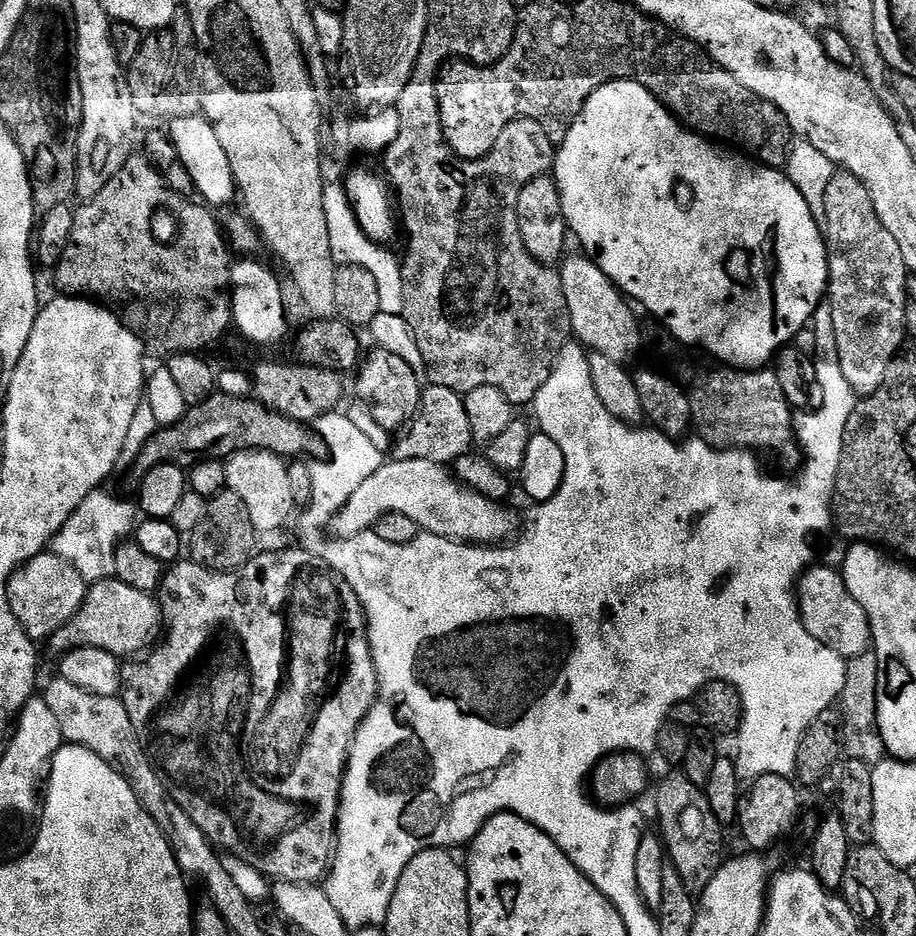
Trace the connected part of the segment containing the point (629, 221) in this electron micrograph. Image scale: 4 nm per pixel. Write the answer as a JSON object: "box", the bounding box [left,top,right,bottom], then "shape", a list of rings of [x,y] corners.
{"box":[554,80,829,368],"shape":[[[611,80],[608,84],[603,84],[601,88],[596,90],[592,97],[589,98],[588,104],[585,106],[584,111],[572,121],[570,127],[567,129],[568,132],[564,136],[564,145],[559,145],[556,153],[556,162],[554,165],[554,179],[558,186],[560,193],[562,194],[562,204],[564,206],[564,213],[568,219],[569,229],[573,233],[576,232],[580,235],[580,244],[594,257],[596,264],[604,273],[611,278],[616,284],[617,288],[624,293],[625,297],[629,301],[641,304],[646,311],[652,316],[657,316],[662,323],[665,324],[667,331],[671,335],[675,336],[676,339],[681,340],[686,346],[693,346],[692,344],[701,344],[706,351],[712,356],[717,356],[720,359],[721,365],[729,368],[763,368],[773,363],[774,357],[781,350],[789,347],[793,343],[792,340],[804,327],[813,323],[816,311],[825,303],[826,297],[829,295],[828,288],[828,245],[826,243],[825,233],[822,231],[821,221],[817,216],[810,210],[810,206],[806,202],[806,198],[802,198],[802,194],[798,190],[798,186],[794,186],[794,182],[788,179],[787,171],[779,168],[770,168],[767,166],[761,166],[755,159],[749,158],[747,155],[741,154],[739,151],[731,152],[731,147],[725,146],[720,142],[713,142],[709,137],[701,136],[699,132],[693,132],[691,128],[685,126],[681,121],[677,120],[673,109],[669,107],[665,101],[661,100],[659,95],[655,91],[652,92],[647,83],[639,80]]]}

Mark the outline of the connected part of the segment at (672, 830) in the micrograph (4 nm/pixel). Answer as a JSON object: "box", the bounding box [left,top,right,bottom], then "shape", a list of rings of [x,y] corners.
{"box":[658,774,726,894],"shape":[[[683,774],[675,775],[666,777],[664,785],[660,788],[660,829],[658,832],[668,850],[671,867],[679,872],[684,880],[684,885],[693,894],[700,894],[717,876],[720,868],[726,862],[726,855],[724,856],[724,832],[726,832],[726,828],[725,825],[718,822],[714,810],[710,810],[707,791],[701,785],[690,782],[690,778],[686,778]]]}

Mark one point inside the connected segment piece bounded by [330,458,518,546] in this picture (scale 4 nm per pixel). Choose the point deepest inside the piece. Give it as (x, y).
(428, 492)

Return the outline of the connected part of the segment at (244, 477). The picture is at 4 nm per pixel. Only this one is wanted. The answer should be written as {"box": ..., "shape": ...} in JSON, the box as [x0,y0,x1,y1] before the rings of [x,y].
{"box":[223,452,294,533],"shape":[[[236,452],[223,461],[223,465],[226,470],[227,491],[242,498],[257,533],[276,532],[291,518],[294,499],[290,495],[288,464],[281,457],[269,452]]]}

